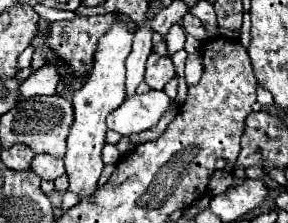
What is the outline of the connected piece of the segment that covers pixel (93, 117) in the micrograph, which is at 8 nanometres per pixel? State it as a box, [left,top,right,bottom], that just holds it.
[65,19,133,197]

